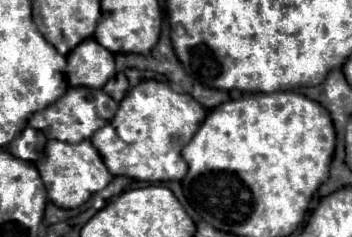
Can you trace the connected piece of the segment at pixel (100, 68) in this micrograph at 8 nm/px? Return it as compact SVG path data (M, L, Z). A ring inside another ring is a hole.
M84 39L72 53L66 55L68 69L66 77L72 87L92 87L102 89L104 83L116 73L114 55L104 49L96 39Z

